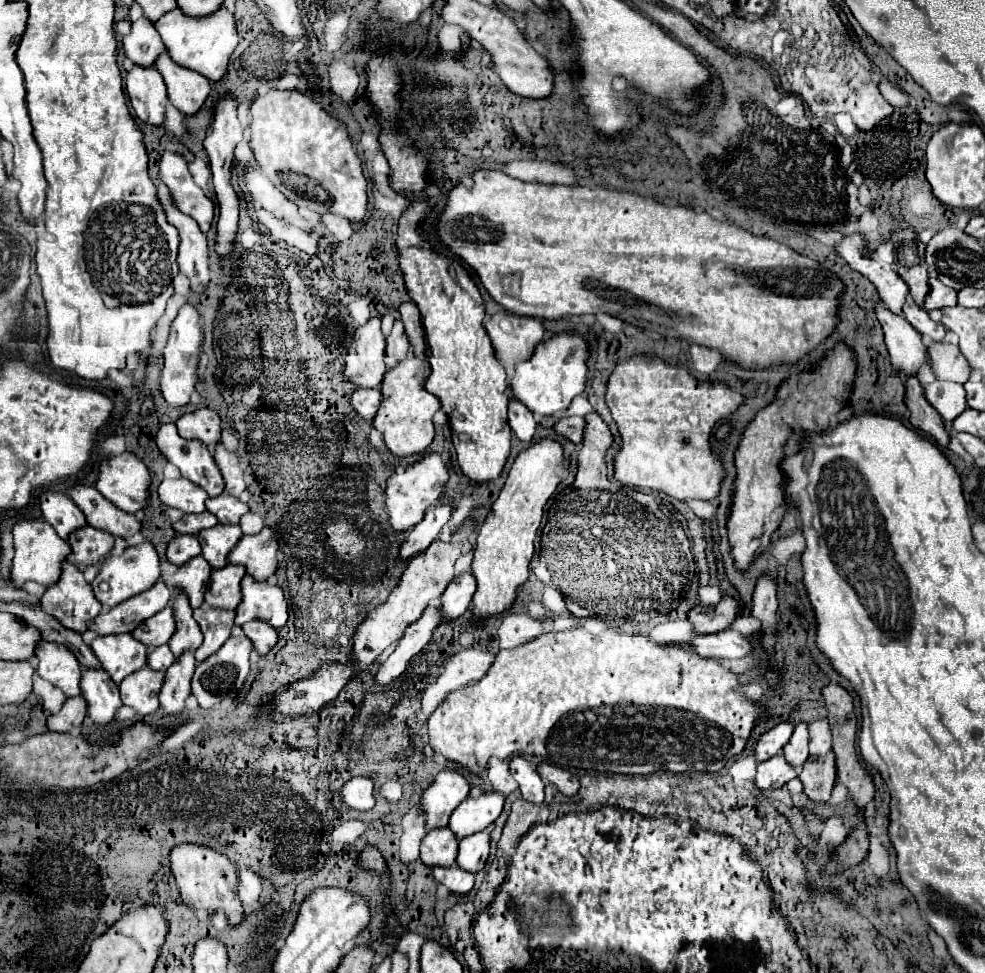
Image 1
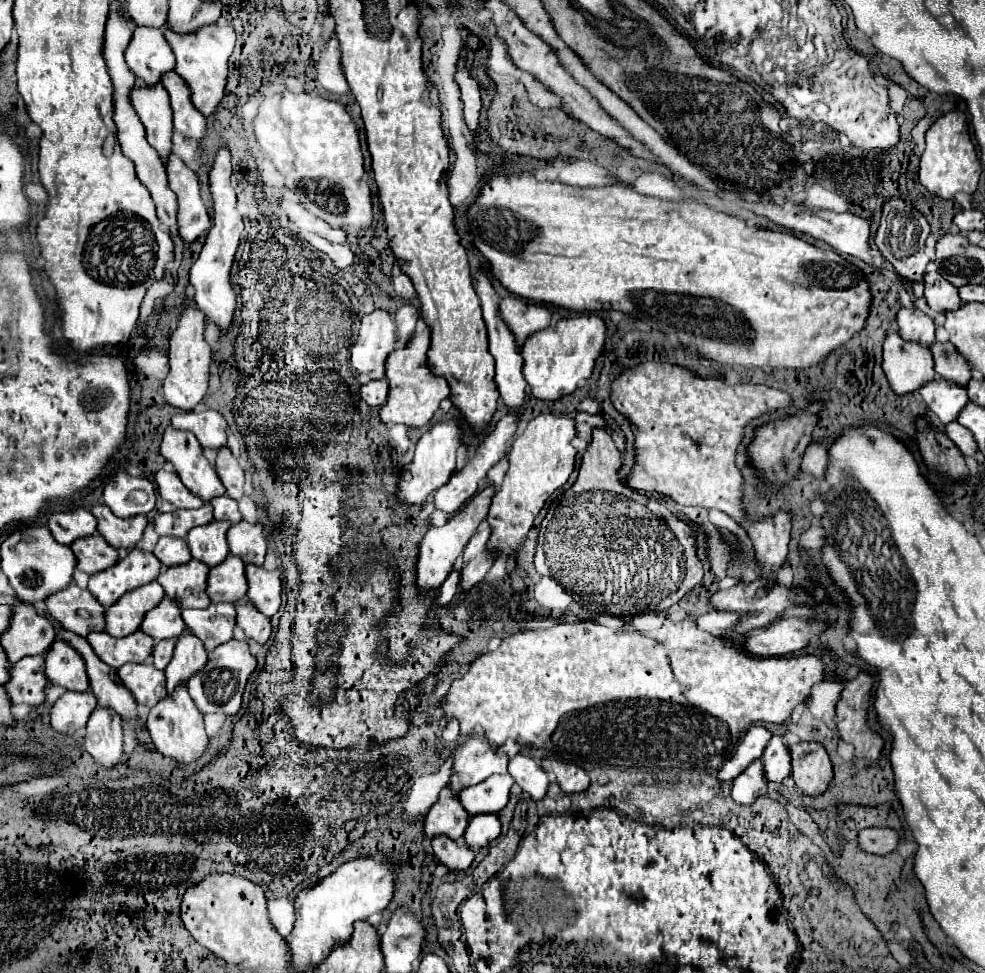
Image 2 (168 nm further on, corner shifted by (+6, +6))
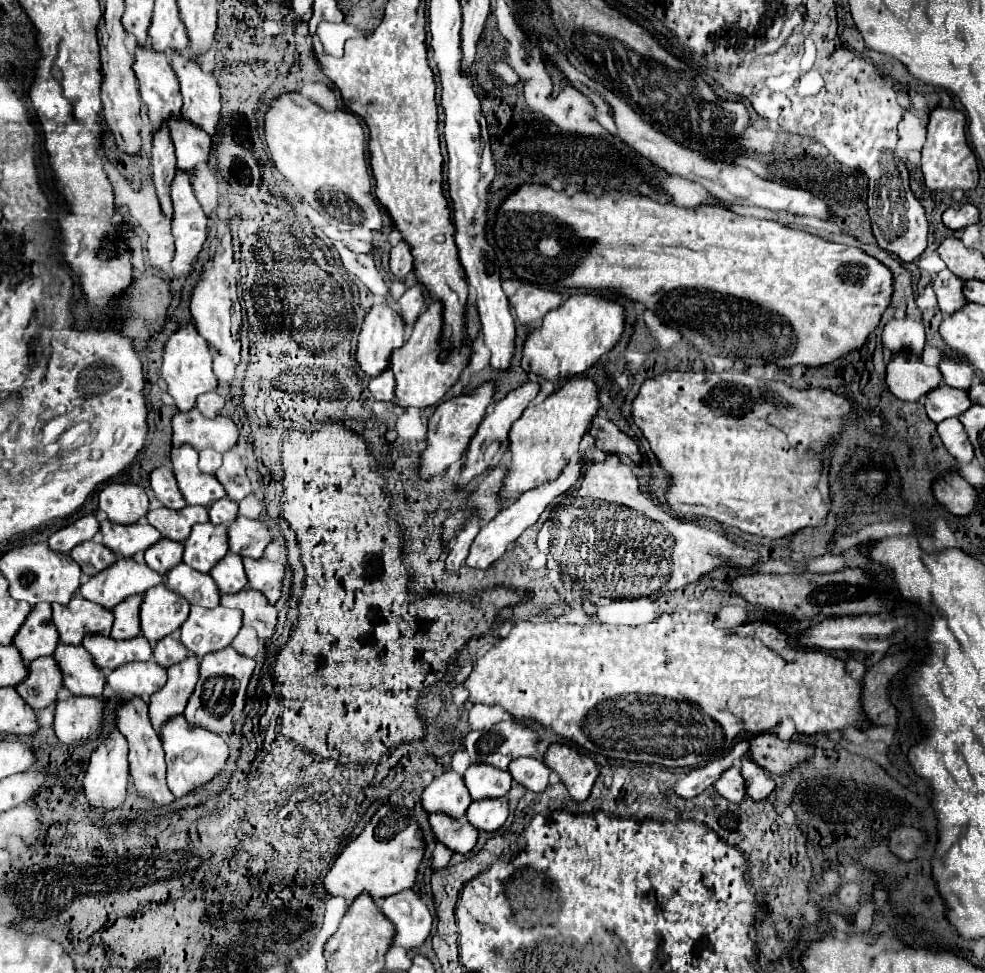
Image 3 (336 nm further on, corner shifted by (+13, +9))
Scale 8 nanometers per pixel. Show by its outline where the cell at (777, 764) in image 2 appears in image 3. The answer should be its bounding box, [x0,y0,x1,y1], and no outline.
[741,759,775,801]

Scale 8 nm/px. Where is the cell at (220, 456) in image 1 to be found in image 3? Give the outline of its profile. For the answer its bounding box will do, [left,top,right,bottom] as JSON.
[215,451,251,501]

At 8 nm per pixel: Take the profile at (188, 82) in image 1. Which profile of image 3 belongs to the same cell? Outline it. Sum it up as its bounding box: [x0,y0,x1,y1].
[171,119,211,171]

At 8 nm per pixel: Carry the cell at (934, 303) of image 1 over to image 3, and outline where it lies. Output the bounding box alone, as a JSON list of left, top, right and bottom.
[933,269,967,313]

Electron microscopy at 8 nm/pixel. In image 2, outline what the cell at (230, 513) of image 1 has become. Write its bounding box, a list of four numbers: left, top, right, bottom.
[210,496,240,522]

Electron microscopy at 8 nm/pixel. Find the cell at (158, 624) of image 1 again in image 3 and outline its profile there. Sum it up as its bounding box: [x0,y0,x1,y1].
[141,583,189,645]

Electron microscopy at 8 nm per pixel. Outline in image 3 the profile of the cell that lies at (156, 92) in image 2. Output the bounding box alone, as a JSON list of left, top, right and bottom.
[151,131,177,219]

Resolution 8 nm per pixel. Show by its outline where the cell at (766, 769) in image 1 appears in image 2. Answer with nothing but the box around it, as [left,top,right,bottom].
[732,760,770,804]

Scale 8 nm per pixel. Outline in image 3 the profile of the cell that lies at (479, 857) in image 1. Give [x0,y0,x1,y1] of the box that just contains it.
[467,799,509,831]

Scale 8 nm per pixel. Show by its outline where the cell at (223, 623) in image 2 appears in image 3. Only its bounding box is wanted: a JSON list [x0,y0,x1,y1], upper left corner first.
[181,605,241,657]

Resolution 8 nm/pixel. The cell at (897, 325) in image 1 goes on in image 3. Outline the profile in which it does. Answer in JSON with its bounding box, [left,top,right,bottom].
[887,355,941,401]

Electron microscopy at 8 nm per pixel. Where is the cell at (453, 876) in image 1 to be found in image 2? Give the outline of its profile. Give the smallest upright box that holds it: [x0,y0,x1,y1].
[432,838,474,872]

